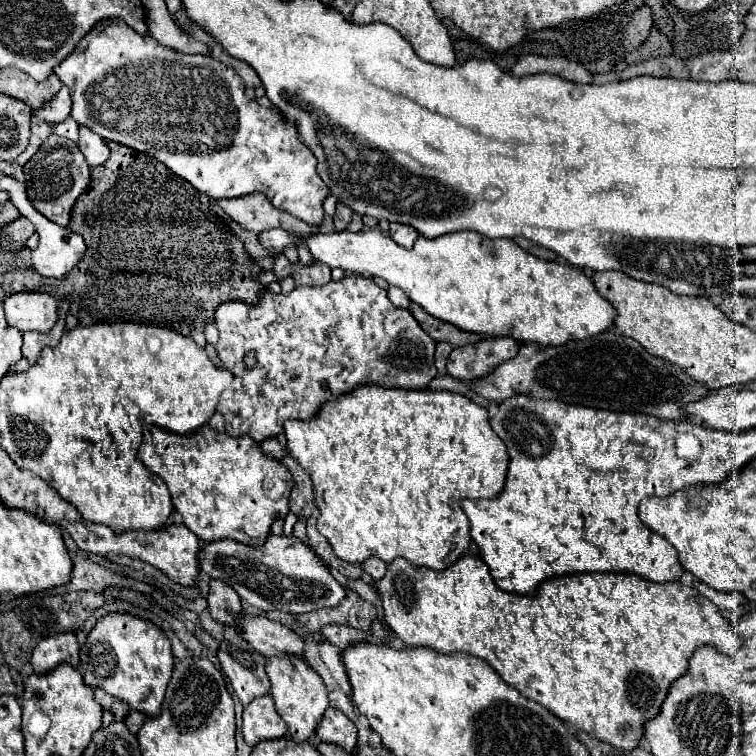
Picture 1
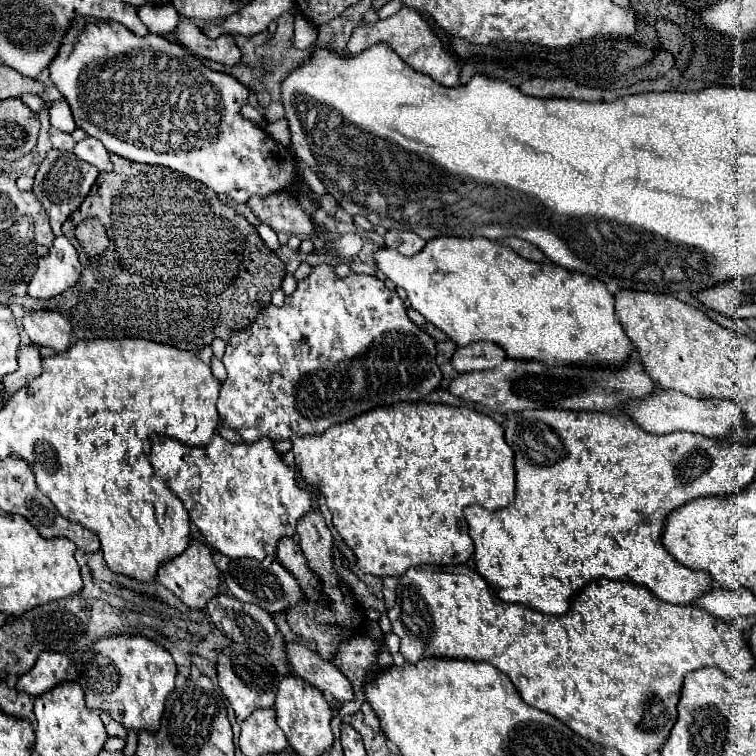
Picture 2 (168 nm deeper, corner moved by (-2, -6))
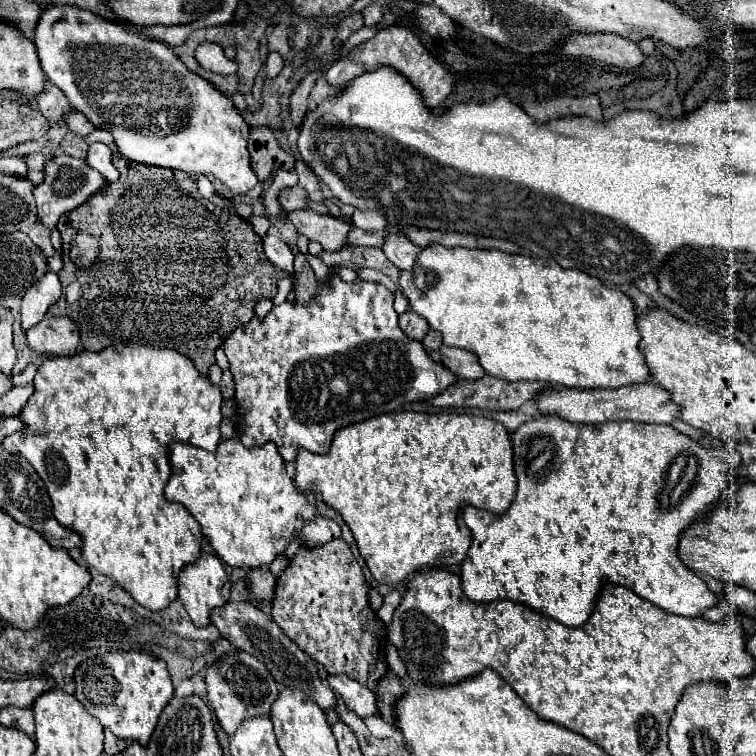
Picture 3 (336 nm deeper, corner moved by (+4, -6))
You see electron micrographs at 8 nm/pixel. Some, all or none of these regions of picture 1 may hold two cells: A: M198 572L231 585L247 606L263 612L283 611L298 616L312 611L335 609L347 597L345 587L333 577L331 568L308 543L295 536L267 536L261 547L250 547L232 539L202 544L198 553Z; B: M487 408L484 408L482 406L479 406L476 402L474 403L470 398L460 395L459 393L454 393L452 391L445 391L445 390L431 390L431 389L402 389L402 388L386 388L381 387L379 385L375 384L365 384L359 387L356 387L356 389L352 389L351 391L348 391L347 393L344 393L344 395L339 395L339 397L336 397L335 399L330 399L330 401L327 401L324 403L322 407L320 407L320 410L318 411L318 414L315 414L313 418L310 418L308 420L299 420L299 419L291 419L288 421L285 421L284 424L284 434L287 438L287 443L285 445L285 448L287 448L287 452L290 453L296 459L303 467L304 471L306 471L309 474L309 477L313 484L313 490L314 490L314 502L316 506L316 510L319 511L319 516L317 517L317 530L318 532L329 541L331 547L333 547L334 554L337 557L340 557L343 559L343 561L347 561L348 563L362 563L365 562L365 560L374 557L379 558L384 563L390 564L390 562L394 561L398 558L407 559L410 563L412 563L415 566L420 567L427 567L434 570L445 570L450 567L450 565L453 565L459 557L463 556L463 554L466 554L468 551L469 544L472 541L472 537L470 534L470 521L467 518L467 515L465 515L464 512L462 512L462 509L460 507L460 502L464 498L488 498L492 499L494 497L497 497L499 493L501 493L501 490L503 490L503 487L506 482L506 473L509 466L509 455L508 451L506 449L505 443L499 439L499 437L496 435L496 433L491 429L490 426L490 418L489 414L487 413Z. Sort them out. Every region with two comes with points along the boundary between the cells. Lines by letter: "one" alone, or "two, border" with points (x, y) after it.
A: one
B: one

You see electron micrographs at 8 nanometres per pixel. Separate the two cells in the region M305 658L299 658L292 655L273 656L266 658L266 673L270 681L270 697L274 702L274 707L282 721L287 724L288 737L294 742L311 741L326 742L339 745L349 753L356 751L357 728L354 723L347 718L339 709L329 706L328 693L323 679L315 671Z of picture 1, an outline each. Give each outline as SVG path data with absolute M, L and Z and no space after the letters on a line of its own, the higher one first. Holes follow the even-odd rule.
M292 655L266 658L266 673L270 681L270 697L282 721L287 724L288 737L294 742L311 741L316 727L329 707L328 693L323 679L305 658Z
M329 706L318 722L313 739L339 745L349 753L356 751L357 728L339 709Z

